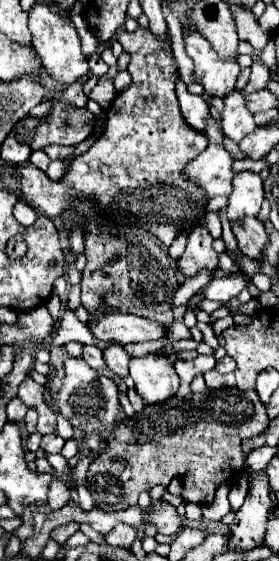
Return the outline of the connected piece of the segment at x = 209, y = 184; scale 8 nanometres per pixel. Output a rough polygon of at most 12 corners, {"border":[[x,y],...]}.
{"border":[[208,148],[184,168],[210,198],[230,196],[232,156]]}

